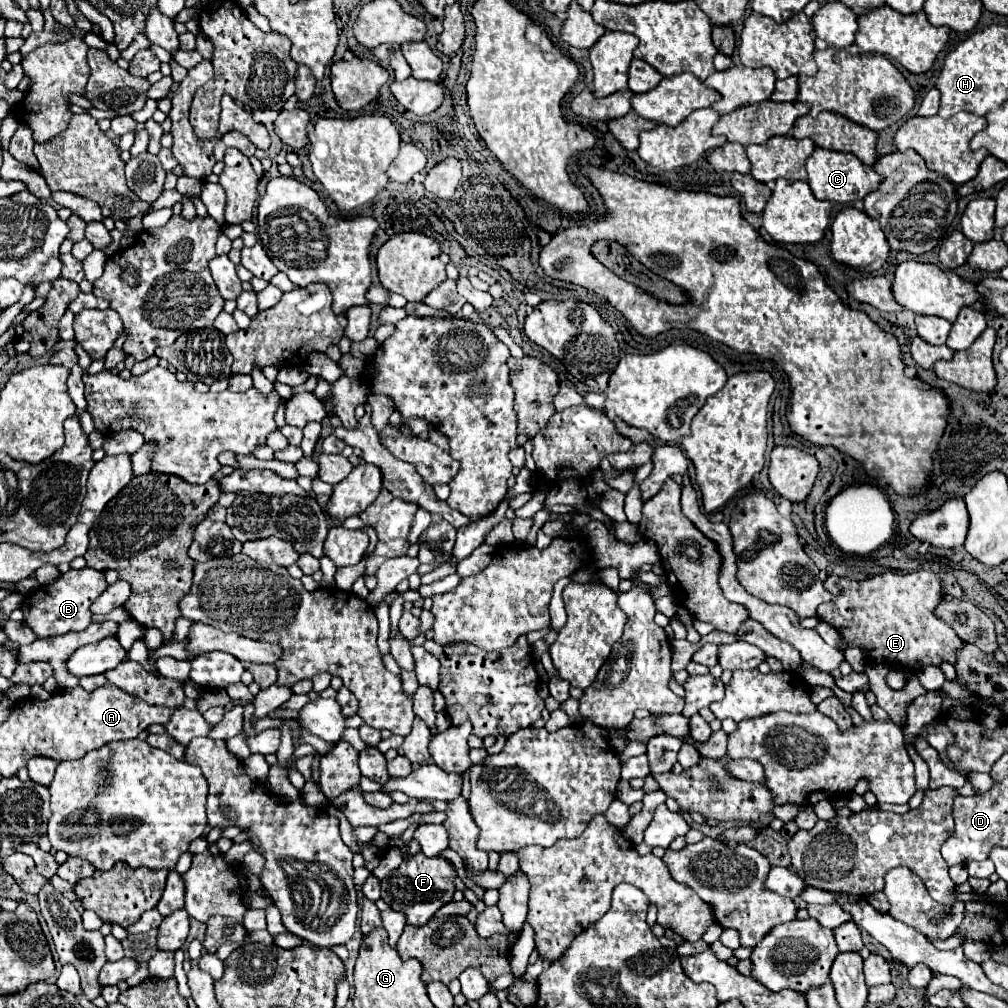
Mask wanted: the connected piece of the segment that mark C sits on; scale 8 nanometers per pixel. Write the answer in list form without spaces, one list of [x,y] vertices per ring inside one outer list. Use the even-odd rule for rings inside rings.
[[[824,148],[814,150],[814,154],[806,162],[806,170],[808,170],[808,184],[814,196],[818,200],[830,200],[838,204],[850,204],[854,200],[862,200],[870,192],[878,190],[882,182],[882,176],[876,174],[872,166],[866,166],[864,162],[860,162],[856,156],[834,152],[834,150],[824,150]]]

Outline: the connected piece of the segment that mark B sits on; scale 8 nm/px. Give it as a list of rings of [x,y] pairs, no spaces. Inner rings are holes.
[[[82,568],[82,570],[68,570],[62,574],[54,584],[40,586],[32,594],[25,596],[22,602],[24,622],[38,634],[38,638],[52,638],[68,632],[80,632],[86,630],[92,622],[90,604],[96,600],[100,592],[106,590],[104,572],[98,572],[94,568]]]

